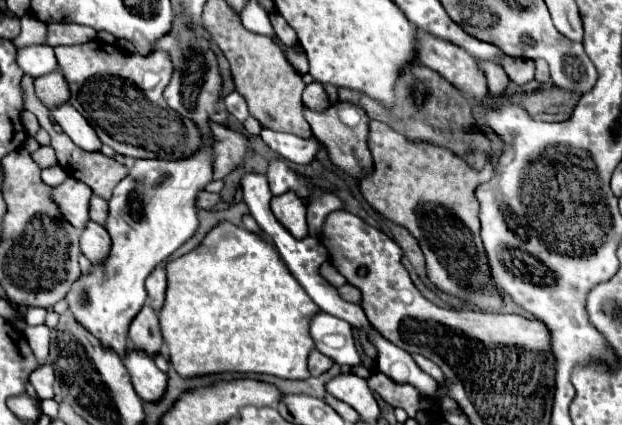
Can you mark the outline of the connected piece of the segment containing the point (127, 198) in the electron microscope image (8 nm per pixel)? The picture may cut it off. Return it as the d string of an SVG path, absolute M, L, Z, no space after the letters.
M204 144L204 148L194 156L176 162L136 160L130 174L114 188L110 214L104 224L112 238L110 254L102 264L92 266L88 274L80 274L66 294L66 302L74 320L78 320L78 324L90 330L102 346L114 350L120 358L128 352L130 322L148 298L144 280L196 232L196 196L210 182L212 152L210 144Z

